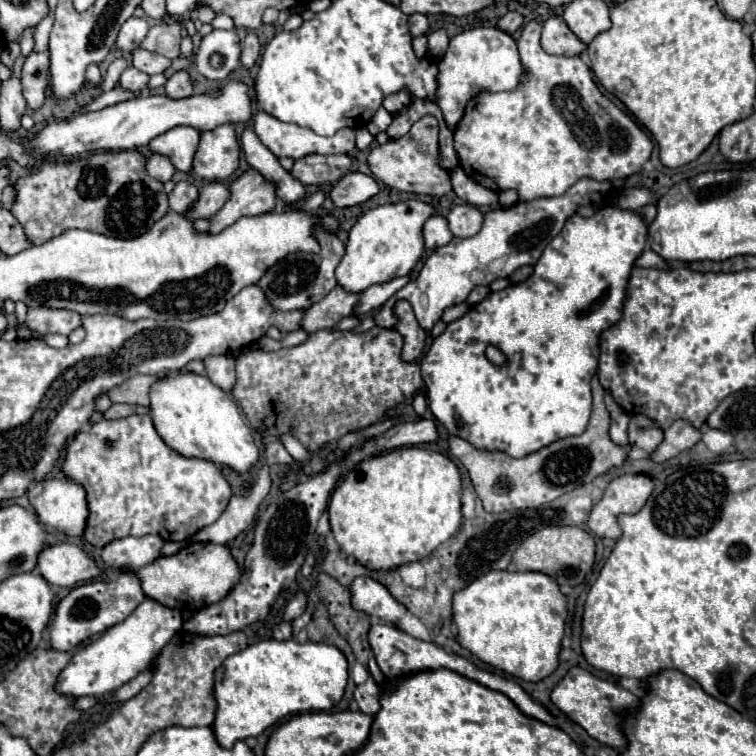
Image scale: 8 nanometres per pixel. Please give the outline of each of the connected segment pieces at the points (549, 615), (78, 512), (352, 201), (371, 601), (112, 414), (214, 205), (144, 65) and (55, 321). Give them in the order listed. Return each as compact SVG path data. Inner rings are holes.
M492 570L454 594L456 640L482 662L528 682L556 670L566 616L566 596L544 572Z
M68 478L42 480L28 490L28 500L42 524L66 536L82 536L88 506L86 492L80 484Z
M348 172L344 178L340 178L334 184L334 188L330 190L330 198L334 206L346 208L346 206L356 206L370 200L372 196L378 194L378 190L380 186L372 176L362 172Z
M358 576L354 584L350 586L352 590L352 606L360 608L362 612L368 612L374 620L386 622L386 624L396 624L406 608L400 604L384 584L376 582L370 576Z
M112 404L102 416L104 418L126 418L130 414L146 414L148 408L142 408L142 406L130 406L130 404Z
M210 182L200 190L200 196L190 210L190 216L194 218L210 218L214 216L230 198L230 190L222 182Z
M136 50L132 54L132 64L146 72L146 74L158 74L158 72L164 72L168 66L170 66L170 60L160 56L160 54L154 54L154 52L148 52L148 50Z
M28 308L24 320L26 328L40 334L70 334L80 324L80 314L64 308Z

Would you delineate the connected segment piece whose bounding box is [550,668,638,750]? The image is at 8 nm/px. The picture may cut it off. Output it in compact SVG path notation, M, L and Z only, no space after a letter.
M572 668L552 690L550 700L554 702L554 706L558 706L572 722L576 722L578 726L582 726L594 740L598 740L604 746L612 746L612 748L626 748L626 740L624 734L620 732L620 722L622 722L622 714L618 710L624 708L634 708L638 706L638 698L622 688L618 688L614 682L602 680L594 674L590 674L584 668Z

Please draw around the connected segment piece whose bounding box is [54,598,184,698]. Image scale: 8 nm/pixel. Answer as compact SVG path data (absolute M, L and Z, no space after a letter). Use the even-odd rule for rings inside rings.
M146 598L146 602L124 620L124 624L118 624L116 628L110 628L100 638L84 646L82 650L74 652L68 666L60 672L56 680L56 692L64 696L106 696L126 682L130 682L134 676L138 676L142 670L150 668L154 658L158 656L160 648L168 644L168 640L182 628L184 618L180 610L172 610L152 598Z

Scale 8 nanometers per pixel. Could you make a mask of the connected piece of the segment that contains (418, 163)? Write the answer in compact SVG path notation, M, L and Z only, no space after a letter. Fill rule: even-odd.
M434 116L420 118L406 136L398 140L388 140L386 144L374 148L368 158L370 170L376 180L384 182L390 188L412 194L432 194L444 196L452 190L450 172L440 162L440 146L438 146L438 122Z

